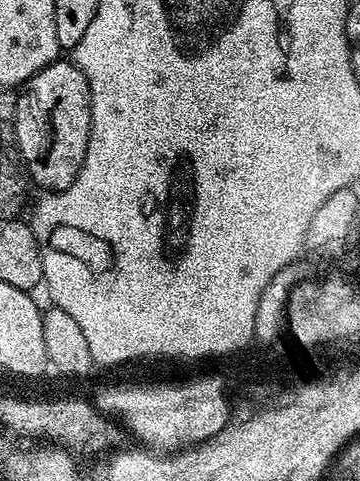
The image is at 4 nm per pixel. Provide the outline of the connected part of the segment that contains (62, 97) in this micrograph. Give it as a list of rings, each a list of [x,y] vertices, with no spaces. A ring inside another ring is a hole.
[[[57,58],[46,65],[38,74],[26,81],[28,97],[22,100],[23,107],[36,112],[36,132],[44,136],[48,132],[48,141],[36,148],[36,153],[27,161],[28,174],[33,185],[40,190],[63,190],[68,188],[74,178],[78,178],[78,170],[82,170],[86,158],[86,146],[90,142],[90,86],[86,82],[86,74],[78,70],[71,59]]]

